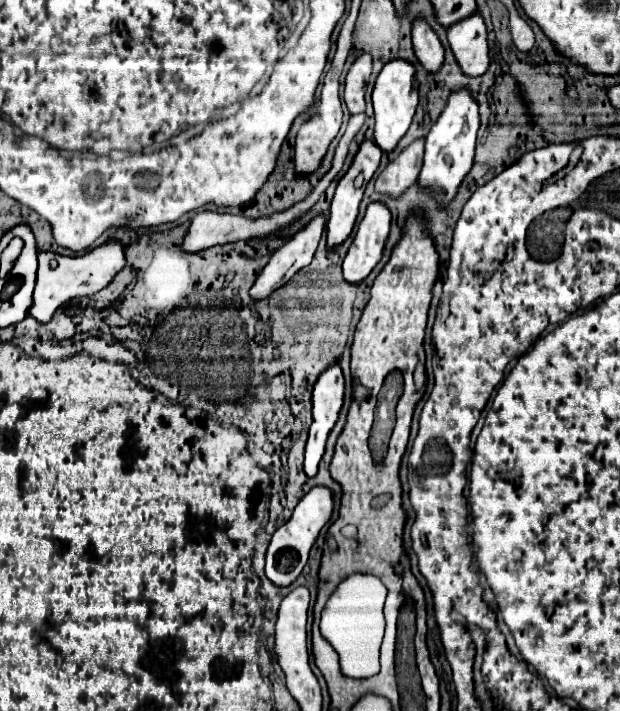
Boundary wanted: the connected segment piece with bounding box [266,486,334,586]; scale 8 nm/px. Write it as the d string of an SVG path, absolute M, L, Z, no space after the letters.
M314 486L308 494L300 498L292 518L272 534L272 540L266 552L266 576L276 586L288 586L298 578L298 574L308 562L308 554L318 538L318 532L332 516L332 508L334 508L334 492L326 486Z

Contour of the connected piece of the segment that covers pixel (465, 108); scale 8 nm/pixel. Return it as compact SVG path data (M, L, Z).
M458 88L450 94L446 108L442 110L440 118L432 126L432 130L426 136L426 152L424 152L424 166L420 172L420 184L422 186L432 186L442 190L446 196L440 200L442 206L446 206L464 176L472 168L472 158L474 158L474 146L476 146L476 134L480 128L480 112L478 112L478 100L472 96L470 88Z

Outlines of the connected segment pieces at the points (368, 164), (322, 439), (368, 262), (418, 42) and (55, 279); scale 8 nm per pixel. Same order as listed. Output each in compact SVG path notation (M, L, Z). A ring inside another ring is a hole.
M364 140L348 168L348 172L338 180L338 186L336 186L336 194L332 198L332 206L330 206L330 218L328 218L328 224L326 224L326 234L328 234L328 246L338 246L342 244L348 234L352 232L352 226L354 226L354 220L358 216L358 206L360 206L360 200L362 200L362 194L364 194L364 188L368 184L368 180L372 178L372 174L376 172L378 164L380 164L380 158L382 158L382 150L376 146L374 140Z
M338 360L332 362L316 380L312 392L312 416L314 422L310 426L310 436L306 444L304 472L306 476L314 476L318 470L318 462L324 454L326 438L332 426L338 420L338 412L342 408L344 398L344 378Z
M370 202L358 224L354 242L342 262L344 278L352 284L362 282L382 258L382 248L390 232L390 210L384 202Z
M414 18L412 22L412 44L418 60L426 70L436 72L444 60L444 48L432 30L432 26L424 18Z
M110 238L102 246L82 254L82 256L60 256L56 252L40 252L38 254L38 280L34 288L34 304L32 304L32 316L38 322L48 322L58 306L70 302L72 298L92 296L106 288L114 276L124 268L126 264L126 252L124 244L116 238Z

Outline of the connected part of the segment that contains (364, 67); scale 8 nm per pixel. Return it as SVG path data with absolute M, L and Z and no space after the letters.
M362 54L354 60L346 74L346 86L344 86L344 100L350 110L350 114L364 112L364 88L366 88L366 78L372 72L372 56Z

